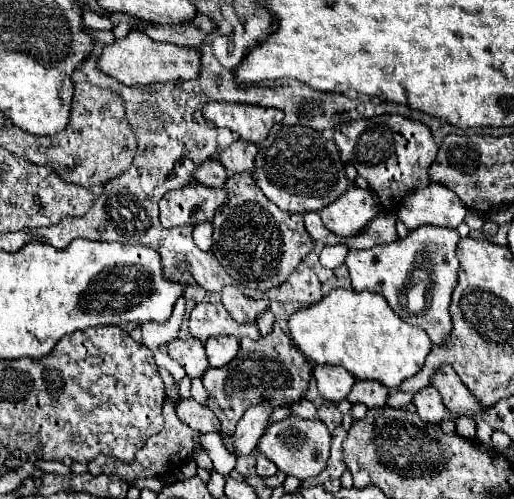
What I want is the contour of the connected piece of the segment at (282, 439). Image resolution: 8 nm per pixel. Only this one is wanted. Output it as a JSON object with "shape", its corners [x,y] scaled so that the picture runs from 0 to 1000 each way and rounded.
{"shape":[[[562,834],[547,846],[527,850],[516,870],[504,882],[500,902],[512,906],[531,930],[539,930],[539,938],[558,950],[558,954],[574,954],[586,966],[593,962],[609,962],[617,958],[640,922],[640,902],[644,902],[644,866],[636,862],[636,854],[613,838],[613,842],[589,842],[578,834]]]}

